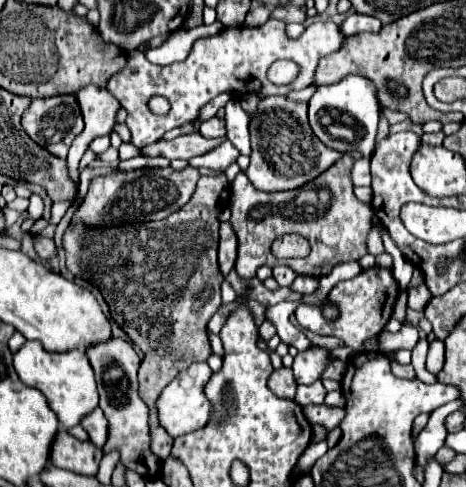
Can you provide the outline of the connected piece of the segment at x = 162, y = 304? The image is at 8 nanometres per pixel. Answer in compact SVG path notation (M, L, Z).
M226 174L204 176L198 180L190 202L160 222L112 228L76 224L68 226L62 236L66 268L102 292L114 322L144 352L138 370L138 394L150 410L150 450L160 462L170 456L172 438L158 426L154 402L180 370L190 362L206 362L212 354L206 324L222 304L220 284L224 282L216 260L220 226L216 216L228 206L228 200Z

